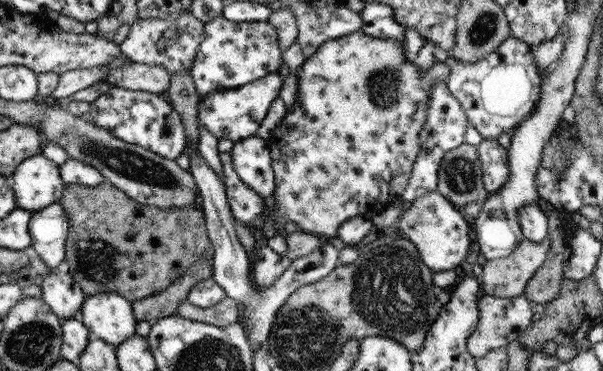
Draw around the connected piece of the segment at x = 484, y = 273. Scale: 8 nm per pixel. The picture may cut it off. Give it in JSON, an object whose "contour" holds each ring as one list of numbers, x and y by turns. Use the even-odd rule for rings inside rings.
{"contour":[[549,237,540,244,524,239,510,256,494,261,482,260,478,268,482,295,496,298,524,295,528,281,545,263,548,251]]}

